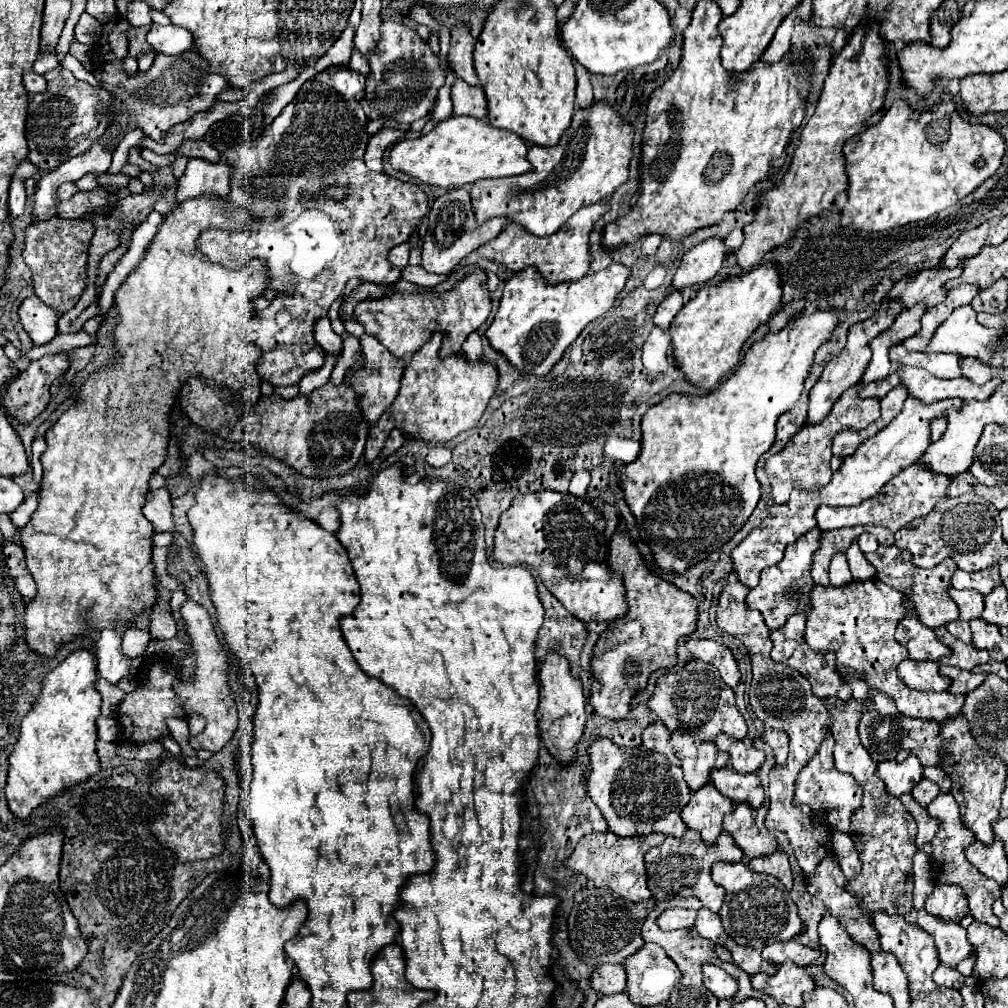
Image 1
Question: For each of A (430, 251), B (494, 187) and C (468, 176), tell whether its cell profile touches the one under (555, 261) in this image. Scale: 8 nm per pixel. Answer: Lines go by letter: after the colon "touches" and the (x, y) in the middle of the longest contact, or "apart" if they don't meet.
A: touches (484, 242)
B: touches (560, 226)
C: apart

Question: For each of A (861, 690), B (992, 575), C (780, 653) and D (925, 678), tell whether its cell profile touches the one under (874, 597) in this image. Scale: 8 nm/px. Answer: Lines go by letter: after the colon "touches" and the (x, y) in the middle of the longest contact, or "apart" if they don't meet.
A: touches (863, 681)
B: apart
C: touches (806, 642)
D: touches (912, 688)

